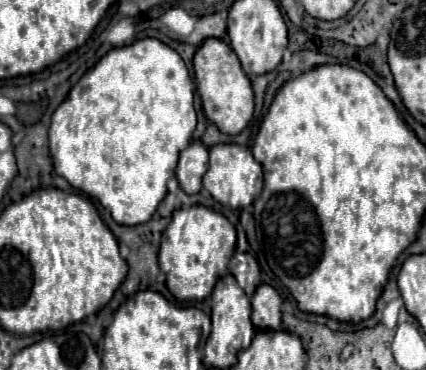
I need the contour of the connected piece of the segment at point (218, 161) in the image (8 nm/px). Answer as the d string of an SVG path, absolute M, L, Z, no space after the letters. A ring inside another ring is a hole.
M216 144L210 146L210 164L202 178L204 188L224 206L230 208L246 208L250 206L262 192L262 164L254 160L252 152L238 144Z

